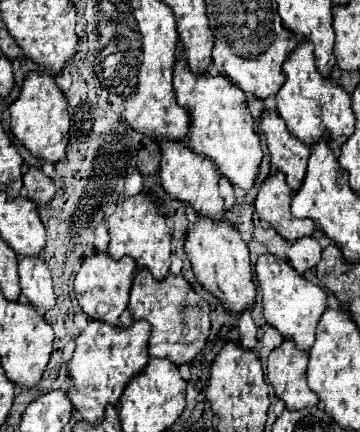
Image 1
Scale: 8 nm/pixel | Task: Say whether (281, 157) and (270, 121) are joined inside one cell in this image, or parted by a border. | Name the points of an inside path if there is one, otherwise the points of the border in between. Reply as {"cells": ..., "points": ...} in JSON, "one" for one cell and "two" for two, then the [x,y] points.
{"cells":"one","points":[[277,139]]}

